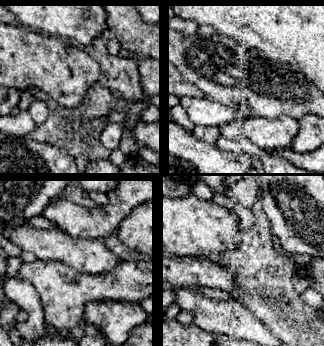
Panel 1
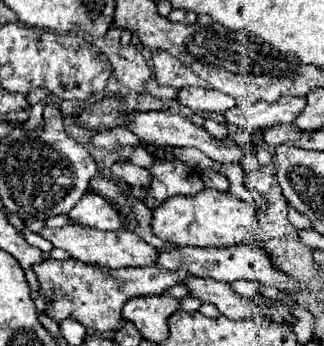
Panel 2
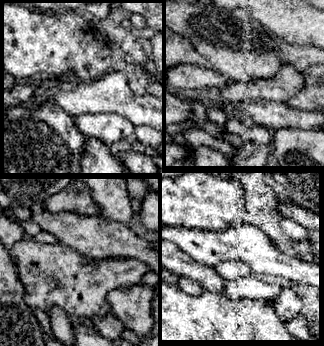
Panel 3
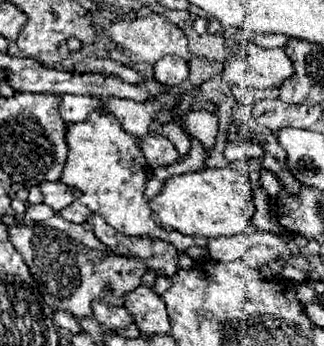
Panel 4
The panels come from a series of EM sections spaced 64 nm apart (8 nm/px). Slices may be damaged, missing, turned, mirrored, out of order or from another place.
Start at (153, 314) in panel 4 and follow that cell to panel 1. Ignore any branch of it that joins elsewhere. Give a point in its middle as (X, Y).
(115, 320)

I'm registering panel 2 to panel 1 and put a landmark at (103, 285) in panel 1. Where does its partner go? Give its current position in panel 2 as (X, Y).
(137, 277)

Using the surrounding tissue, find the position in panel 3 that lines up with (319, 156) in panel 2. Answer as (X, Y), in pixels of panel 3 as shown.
(316, 139)

